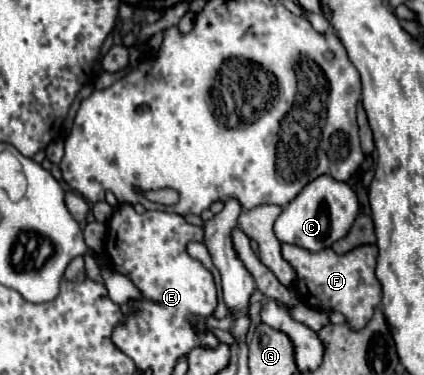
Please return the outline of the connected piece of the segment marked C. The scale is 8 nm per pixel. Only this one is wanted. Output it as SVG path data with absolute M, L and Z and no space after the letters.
M319 176L309 182L275 220L275 236L283 244L293 244L315 254L325 248L331 248L337 240L347 236L357 214L359 202L355 192L345 182L337 182L331 176Z

